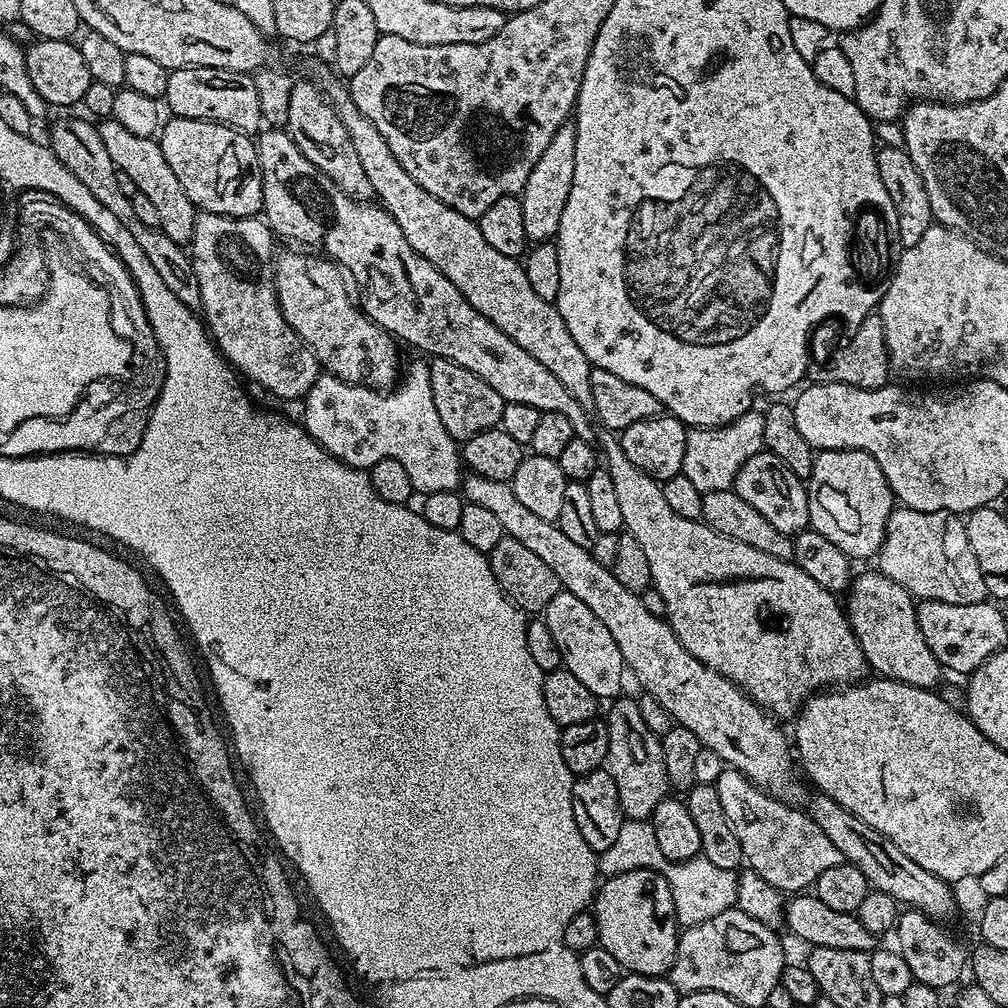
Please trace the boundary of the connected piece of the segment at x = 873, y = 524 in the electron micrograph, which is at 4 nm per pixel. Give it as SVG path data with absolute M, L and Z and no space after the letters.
M826 450L816 452L816 461L812 467L812 476L806 481L808 489L808 522L811 531L822 534L822 538L830 538L838 550L842 550L853 561L875 557L879 552L886 522L894 507L894 497L886 482L886 474L882 474L882 466L874 462L870 454L862 450Z

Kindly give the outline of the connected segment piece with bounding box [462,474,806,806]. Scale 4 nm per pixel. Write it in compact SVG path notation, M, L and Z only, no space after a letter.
M468 474L462 480L462 495L467 503L477 504L486 510L491 510L498 517L498 522L502 522L504 535L518 538L522 546L527 546L532 553L538 554L538 558L542 558L542 562L546 562L546 566L554 570L554 578L558 578L561 589L574 594L574 598L582 598L582 602L586 602L586 606L594 610L595 616L602 618L602 626L606 626L606 630L610 630L610 635L614 637L614 642L618 642L618 650L624 659L625 669L631 675L632 672L636 675L637 682L644 687L643 691L647 695L658 698L658 702L666 706L666 710L676 724L686 726L686 730L698 734L703 747L714 750L714 754L718 754L718 758L722 758L727 767L741 772L751 784L757 784L769 796L793 806L805 803L806 795L804 796L803 790L800 789L801 777L798 775L798 768L794 763L793 753L790 751L790 740L789 737L788 740L784 737L784 732L780 729L781 721L777 717L769 716L763 708L759 708L737 684L732 684L722 674L710 670L710 666L698 662L698 658L694 658L694 654L690 654L686 646L678 642L667 619L650 614L650 610L642 606L639 595L626 590L626 586L622 586L622 582L614 578L611 568L594 562L589 549L578 546L578 542L572 541L571 538L566 538L566 534L562 534L559 523L546 518L538 518L538 514L526 510L526 506L518 502L518 497L514 494L509 481L494 482L490 478Z

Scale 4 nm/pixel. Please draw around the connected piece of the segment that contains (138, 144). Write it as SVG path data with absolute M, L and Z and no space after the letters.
M111 118L101 119L98 127L102 134L102 142L110 153L110 162L114 162L119 171L127 173L137 186L138 192L146 194L146 198L150 198L151 204L156 208L160 232L166 234L166 238L171 238L173 242L191 245L198 209L194 202L190 202L190 194L182 190L182 182L178 182L174 170L170 170L166 154L162 154L160 149L159 139L138 138L138 134L126 130L122 122Z

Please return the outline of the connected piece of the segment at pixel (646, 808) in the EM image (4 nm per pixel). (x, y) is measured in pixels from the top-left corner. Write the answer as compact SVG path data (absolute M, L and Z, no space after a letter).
M616 698L607 705L606 723L610 734L610 746L606 771L614 778L614 786L618 786L620 811L630 820L648 820L654 806L669 795L670 785L666 774L666 762L662 758L660 737L655 736L642 719L642 710L638 710L636 700Z

